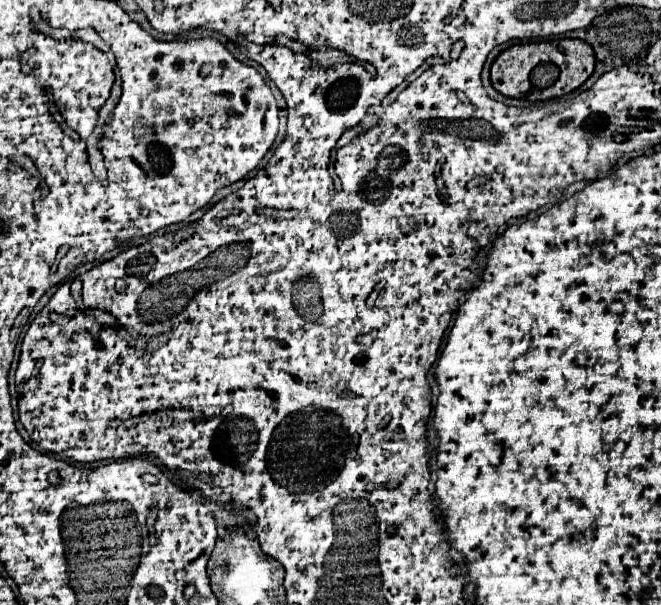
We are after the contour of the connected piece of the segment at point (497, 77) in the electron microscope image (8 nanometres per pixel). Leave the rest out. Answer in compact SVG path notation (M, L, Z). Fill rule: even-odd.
M558 38L558 40L542 40L542 42L510 46L494 60L490 76L492 76L492 86L498 92L502 92L504 96L526 98L526 100L550 100L550 98L560 98L560 96L576 90L578 86L582 86L592 76L594 64L596 64L596 56L588 42L574 40L574 38ZM540 62L552 62L560 70L558 80L552 82L548 88L534 88L530 82L530 72Z

